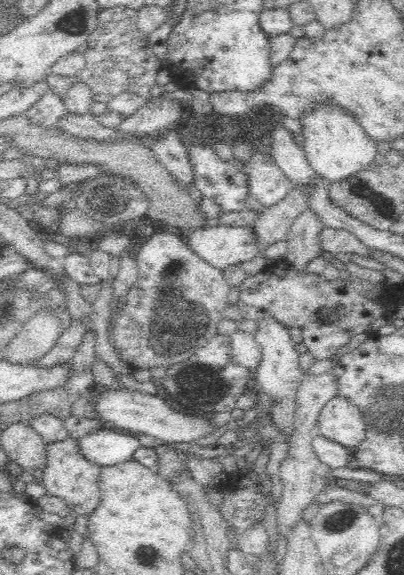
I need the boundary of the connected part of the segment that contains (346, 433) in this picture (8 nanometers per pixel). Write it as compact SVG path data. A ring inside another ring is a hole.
M335 395L323 408L316 426L316 434L348 449L359 444L366 434L366 424L355 403Z

